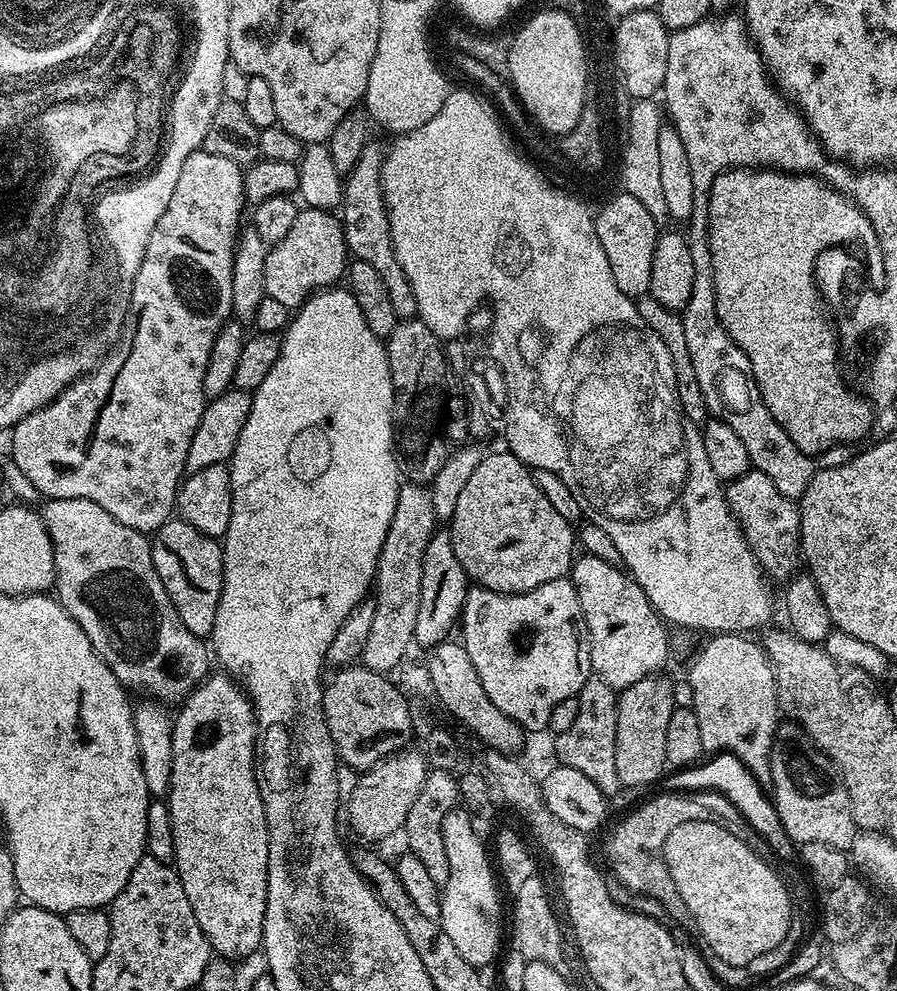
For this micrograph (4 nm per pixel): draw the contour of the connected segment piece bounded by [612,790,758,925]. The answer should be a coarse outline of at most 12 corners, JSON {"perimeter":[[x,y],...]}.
{"perimeter":[[661,791],[612,836],[612,868],[632,892],[688,924],[664,865],[674,826],[713,820],[752,842],[757,833],[715,791]]}

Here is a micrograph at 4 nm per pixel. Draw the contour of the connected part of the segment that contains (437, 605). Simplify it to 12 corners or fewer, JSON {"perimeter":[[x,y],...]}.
{"perimeter":[[434,531],[422,558],[417,645],[449,639],[470,581],[451,535]]}

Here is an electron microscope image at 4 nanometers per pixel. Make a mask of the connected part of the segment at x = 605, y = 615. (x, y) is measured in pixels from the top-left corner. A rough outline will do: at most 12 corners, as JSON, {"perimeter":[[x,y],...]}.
{"perimeter":[[573,559],[592,672],[659,673],[669,629],[623,567]]}

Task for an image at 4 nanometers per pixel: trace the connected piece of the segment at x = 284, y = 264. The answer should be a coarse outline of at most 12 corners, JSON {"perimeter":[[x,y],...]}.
{"perimeter":[[301,207],[264,262],[264,295],[295,310],[345,275],[344,225]]}

